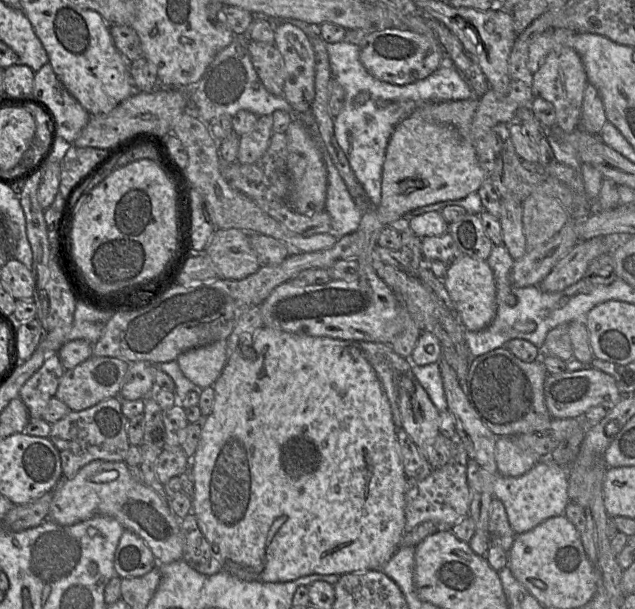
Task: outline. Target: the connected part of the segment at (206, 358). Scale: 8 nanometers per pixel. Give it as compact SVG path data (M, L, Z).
M227 341L189 349L176 359L182 373L197 389L212 386L227 362Z

